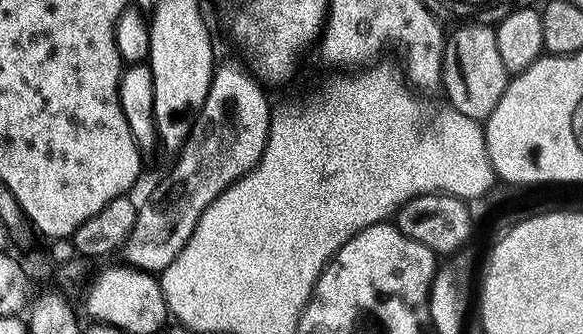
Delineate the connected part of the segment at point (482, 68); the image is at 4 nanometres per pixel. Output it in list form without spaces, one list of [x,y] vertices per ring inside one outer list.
[[[470,21],[459,25],[455,32],[446,36],[443,44],[443,82],[441,91],[447,94],[446,102],[465,117],[485,121],[497,109],[497,101],[505,93],[509,73],[501,52],[497,49],[495,27]]]

